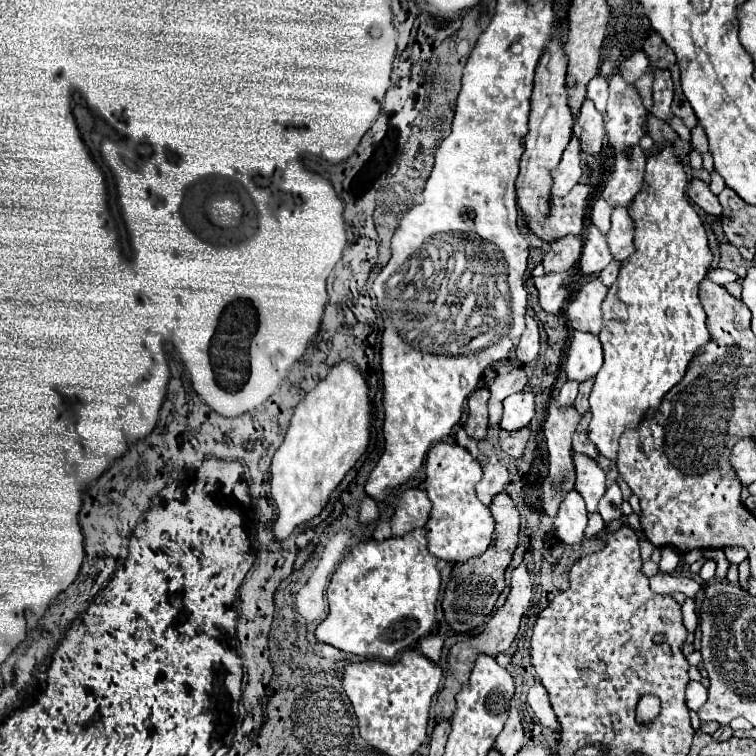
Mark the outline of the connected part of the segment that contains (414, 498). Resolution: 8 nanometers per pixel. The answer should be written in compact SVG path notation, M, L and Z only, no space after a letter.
M407 489L401 497L399 507L391 517L391 529L395 537L401 537L417 527L423 527L429 519L431 501L421 489Z

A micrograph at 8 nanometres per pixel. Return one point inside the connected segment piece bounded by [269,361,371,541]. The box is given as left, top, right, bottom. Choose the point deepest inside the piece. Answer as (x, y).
(329, 431)

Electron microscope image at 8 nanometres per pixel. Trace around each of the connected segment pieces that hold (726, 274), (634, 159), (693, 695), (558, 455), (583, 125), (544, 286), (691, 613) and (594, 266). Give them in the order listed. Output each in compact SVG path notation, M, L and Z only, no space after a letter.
M717 267L717 269L709 269L707 279L711 279L717 285L727 285L727 283L737 281L737 273L735 271L729 271L729 269L719 269Z
M639 145L631 147L631 155L615 155L609 181L601 191L601 197L611 207L627 207L633 197L641 191L645 173L645 153Z
M689 681L687 691L685 691L685 699L687 699L687 707L691 711L699 711L707 701L707 689L699 681Z
M549 405L549 415L543 423L543 433L547 439L547 451L549 451L549 471L547 471L547 479L543 481L541 505L543 505L543 511L551 519L557 515L557 509L563 501L563 495L567 491L575 489L575 465L573 465L573 455L571 455L571 437L579 425L579 419L581 419L581 415L577 413L575 407L557 409L555 405Z
M589 99L581 105L581 111L577 115L577 127L581 129L581 151L589 155L601 153L605 145L605 123L603 115Z
M551 273L551 275L533 277L533 283L539 291L539 305L545 313L549 313L549 315L561 313L565 301L571 295L571 291L565 283L571 279L573 279L573 273Z
M687 598L683 603L683 625L689 633L693 633L697 628L696 605L691 598Z
M589 225L587 235L585 235L583 253L581 253L581 259L579 259L579 273L581 275L597 275L611 261L613 259L611 259L609 249L607 249L605 235L601 235L595 225Z

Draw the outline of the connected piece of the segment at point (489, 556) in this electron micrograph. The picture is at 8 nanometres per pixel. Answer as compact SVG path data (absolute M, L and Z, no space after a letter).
M499 493L495 495L493 503L491 503L491 513L495 517L495 535L493 535L493 543L491 547L461 565L453 567L451 579L447 583L445 589L445 597L443 597L443 615L447 625L455 631L455 633L467 633L479 625L483 625L489 615L495 609L495 601L501 595L501 591L505 589L505 569L509 567L515 547L517 547L517 531L519 531L519 513L517 507L513 505L511 497L507 493Z

